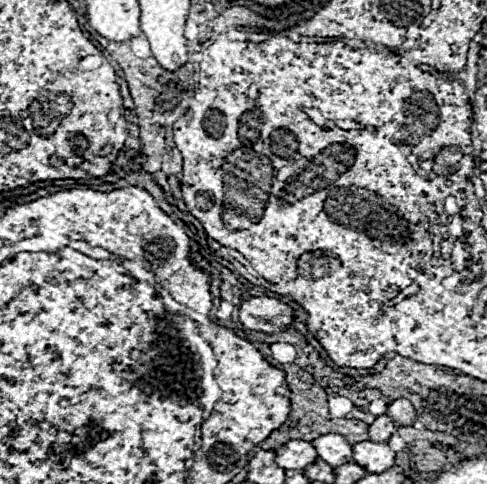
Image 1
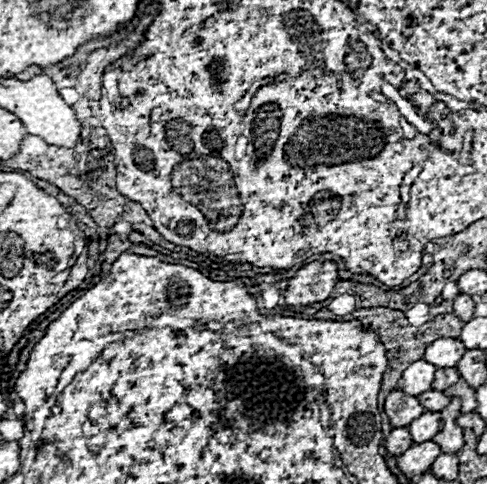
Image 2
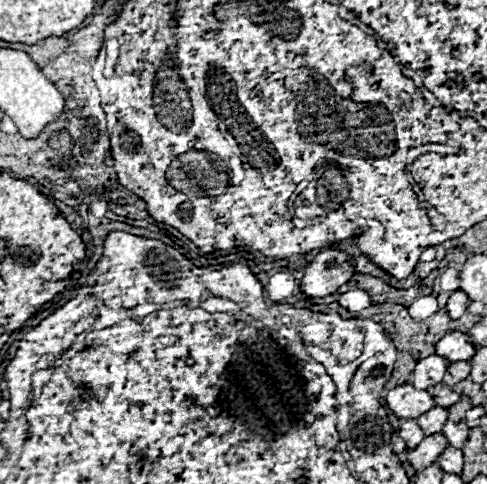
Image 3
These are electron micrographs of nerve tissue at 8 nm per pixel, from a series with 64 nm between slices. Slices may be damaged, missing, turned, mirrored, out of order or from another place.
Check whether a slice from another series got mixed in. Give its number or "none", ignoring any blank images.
none

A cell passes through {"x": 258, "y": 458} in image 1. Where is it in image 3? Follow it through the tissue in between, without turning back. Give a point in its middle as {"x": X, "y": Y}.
{"x": 408, "y": 403}

